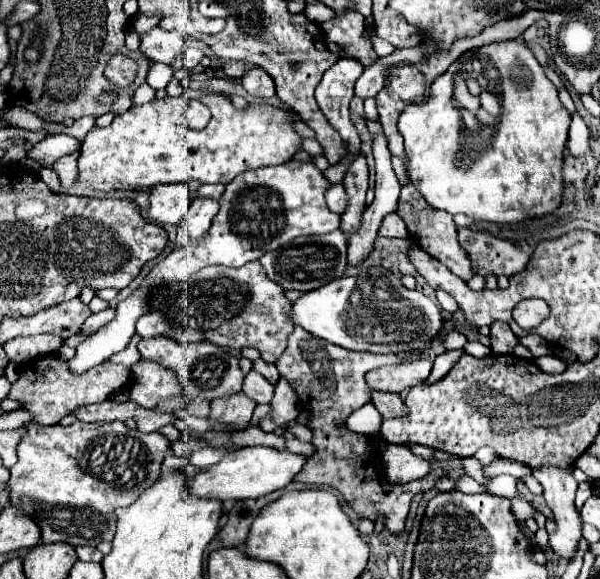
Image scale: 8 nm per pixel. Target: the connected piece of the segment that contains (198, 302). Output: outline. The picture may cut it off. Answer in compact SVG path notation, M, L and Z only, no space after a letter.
M251 261L239 269L209 265L197 271L189 281L155 287L147 297L147 313L137 319L137 335L143 339L161 335L181 345L209 341L225 351L255 347L261 351L263 361L277 363L293 331L289 307L293 305L285 297L285 291L267 279L259 261Z

